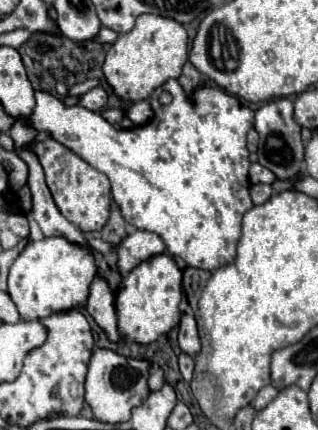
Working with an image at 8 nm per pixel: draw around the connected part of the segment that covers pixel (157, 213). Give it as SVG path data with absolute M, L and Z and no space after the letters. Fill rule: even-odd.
M176 79L166 81L151 95L150 104L156 115L140 127L114 129L100 113L88 111L80 105L64 107L64 103L50 93L36 93L36 109L28 117L30 125L38 131L48 131L58 143L80 155L88 165L104 173L112 183L112 197L120 207L122 217L136 229L152 231L162 237L166 251L184 259L190 267L216 271L230 265L236 257L236 245L240 239L242 215L252 207L250 181L248 181L248 149L246 133L254 123L254 111L238 101L238 97L226 93L220 87L200 87L194 91L194 103L190 103ZM162 91L172 95L170 105L162 105L158 98Z

